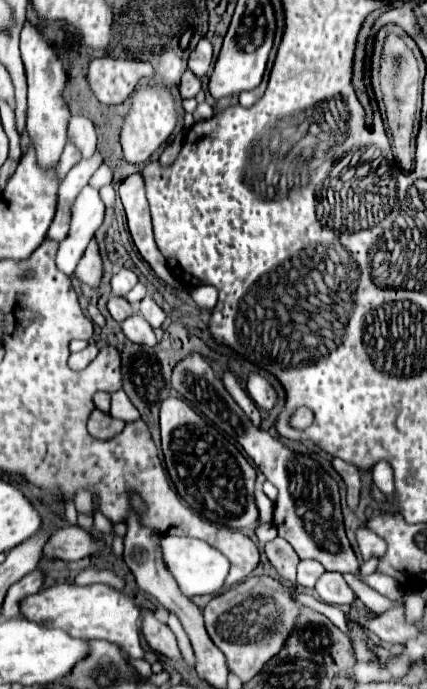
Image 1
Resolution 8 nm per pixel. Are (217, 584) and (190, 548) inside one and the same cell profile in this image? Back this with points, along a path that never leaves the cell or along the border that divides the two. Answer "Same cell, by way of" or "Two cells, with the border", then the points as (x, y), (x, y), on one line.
Same cell, by way of (200, 568)

